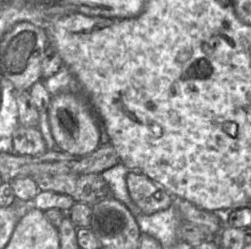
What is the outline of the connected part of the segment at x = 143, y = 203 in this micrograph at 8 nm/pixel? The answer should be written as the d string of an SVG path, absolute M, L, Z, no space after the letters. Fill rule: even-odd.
M137 171L127 174L126 184L131 200L145 215L166 210L176 200L161 185Z

